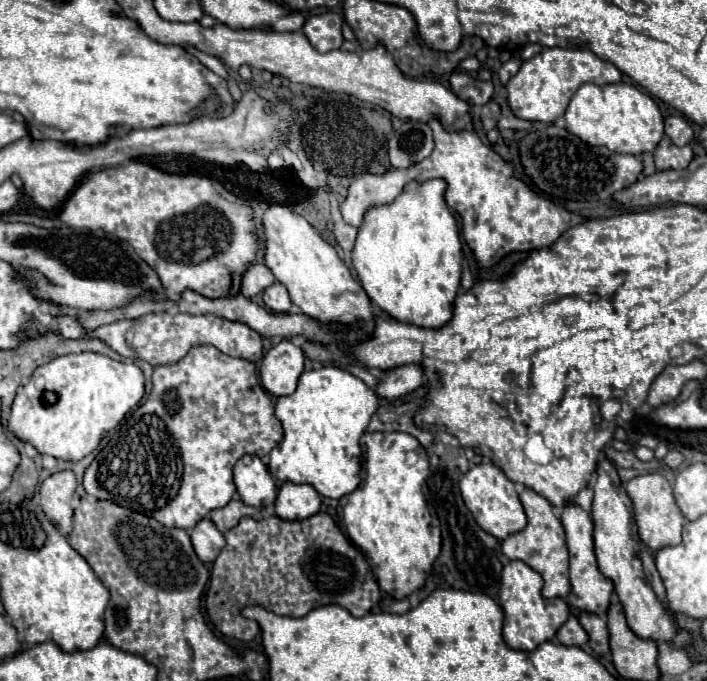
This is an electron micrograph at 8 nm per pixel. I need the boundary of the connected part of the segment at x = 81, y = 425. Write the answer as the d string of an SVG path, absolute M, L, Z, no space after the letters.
M96 352L68 354L42 364L32 374L30 382L22 386L12 404L12 414L8 420L8 430L22 442L30 442L40 454L50 454L60 460L82 460L92 450L98 448L102 438L120 424L120 420L140 404L144 396L144 374L132 362L118 362Z

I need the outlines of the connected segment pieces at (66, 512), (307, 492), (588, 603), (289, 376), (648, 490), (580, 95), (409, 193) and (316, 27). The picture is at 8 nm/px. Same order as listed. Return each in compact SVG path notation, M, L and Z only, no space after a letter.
M62 470L48 476L40 486L40 506L60 534L72 530L72 496L76 492L76 476L72 470Z
M282 484L276 498L276 514L282 520L304 520L320 510L320 494L308 484Z
M568 504L562 512L562 526L566 530L566 542L568 542L570 556L570 594L566 596L566 602L582 612L602 616L608 612L614 584L598 570L596 556L594 556L594 542L592 542L592 520L578 504Z
M290 340L272 346L260 364L260 380L268 394L280 398L296 390L298 378L304 372L304 352Z
M660 474L636 476L626 484L626 492L628 492L628 496L632 498L632 504L634 504L634 518L636 518L636 524L638 524L640 540L650 550L660 550L660 548L666 548L666 546L680 544L680 536L682 536L682 528L686 524L686 518L682 516L680 508L676 506L672 486L664 476L660 476Z
M584 84L572 96L568 110L564 114L566 128L574 136L580 136L586 144L606 146L612 152L620 154L644 154L652 152L660 138L664 136L664 118L656 102L642 90L632 84Z
M440 178L424 184L412 182L392 204L370 208L352 252L354 270L368 298L394 320L404 320L406 324L416 324L420 328L440 328L440 324L446 324L452 318L456 292L460 290L462 242L456 218L444 202L444 188L446 182Z
M336 12L310 16L306 20L302 32L318 52L336 50L344 42L344 38L342 38L342 18Z

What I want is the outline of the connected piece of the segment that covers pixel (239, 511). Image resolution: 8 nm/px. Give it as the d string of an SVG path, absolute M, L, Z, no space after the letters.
M234 498L232 502L228 502L224 508L218 508L218 510L212 510L210 512L210 518L212 522L218 526L220 532L228 532L230 528L234 528L244 516L250 516L254 520L260 520L262 514L258 508L252 508L252 506L246 506L242 500Z

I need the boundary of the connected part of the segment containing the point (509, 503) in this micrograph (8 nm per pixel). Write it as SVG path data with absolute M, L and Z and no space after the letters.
M476 464L472 466L460 480L460 492L464 498L466 508L472 512L474 520L482 530L496 536L498 540L504 540L506 536L520 532L526 526L526 514L522 508L522 502L518 498L514 482L506 478L506 474L494 466L494 464Z

